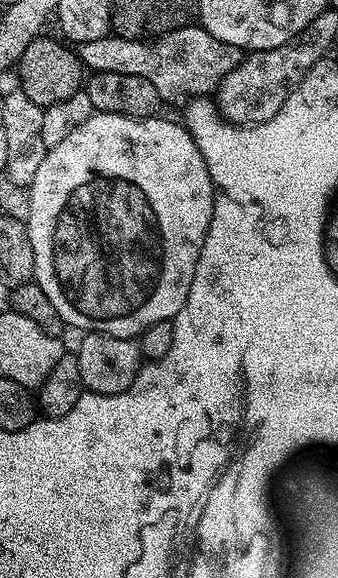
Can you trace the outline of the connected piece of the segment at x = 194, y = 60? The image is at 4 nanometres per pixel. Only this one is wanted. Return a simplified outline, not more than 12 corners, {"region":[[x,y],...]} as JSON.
{"region":[[187,25],[79,44],[91,72],[152,81],[162,102],[213,96],[241,47]]}

